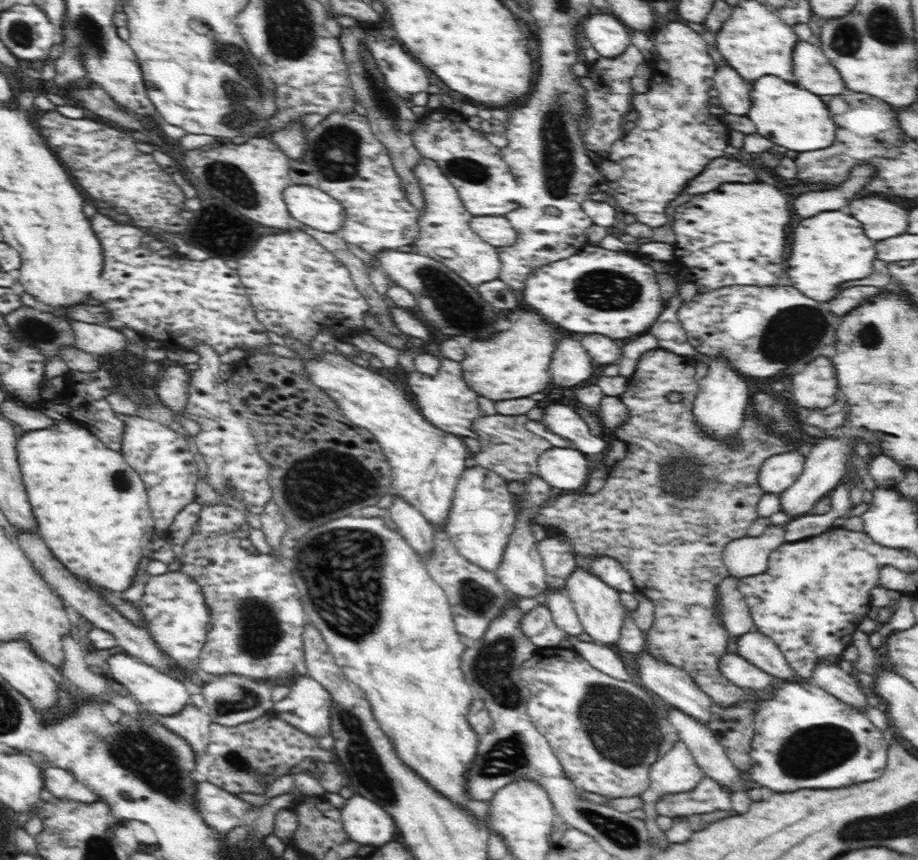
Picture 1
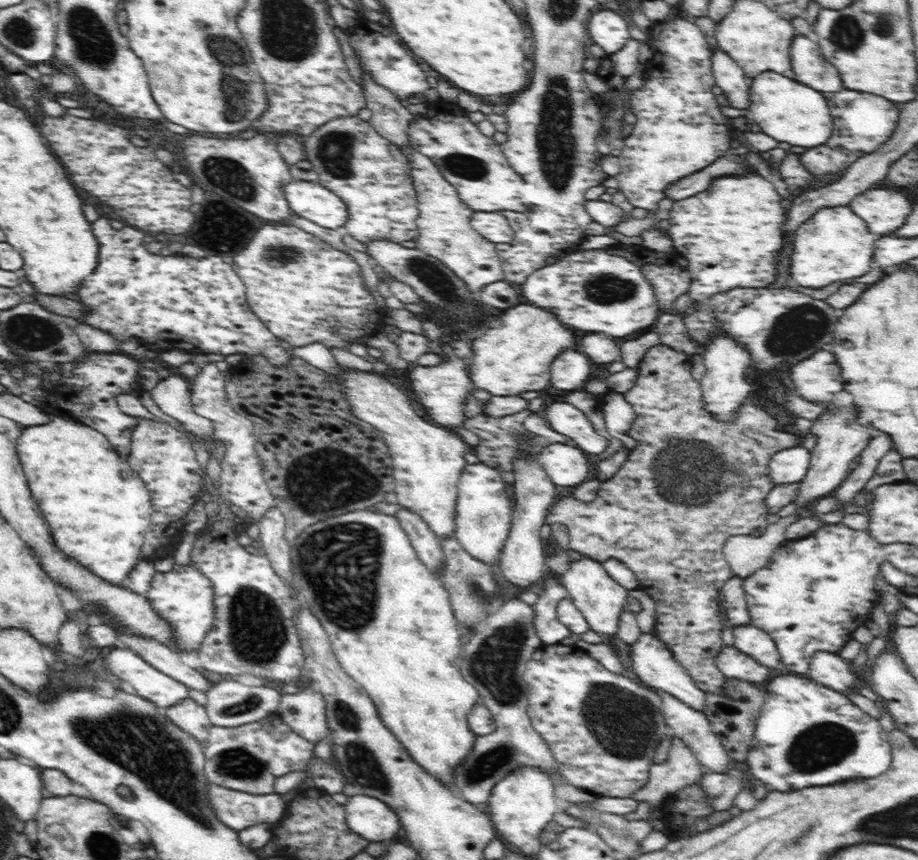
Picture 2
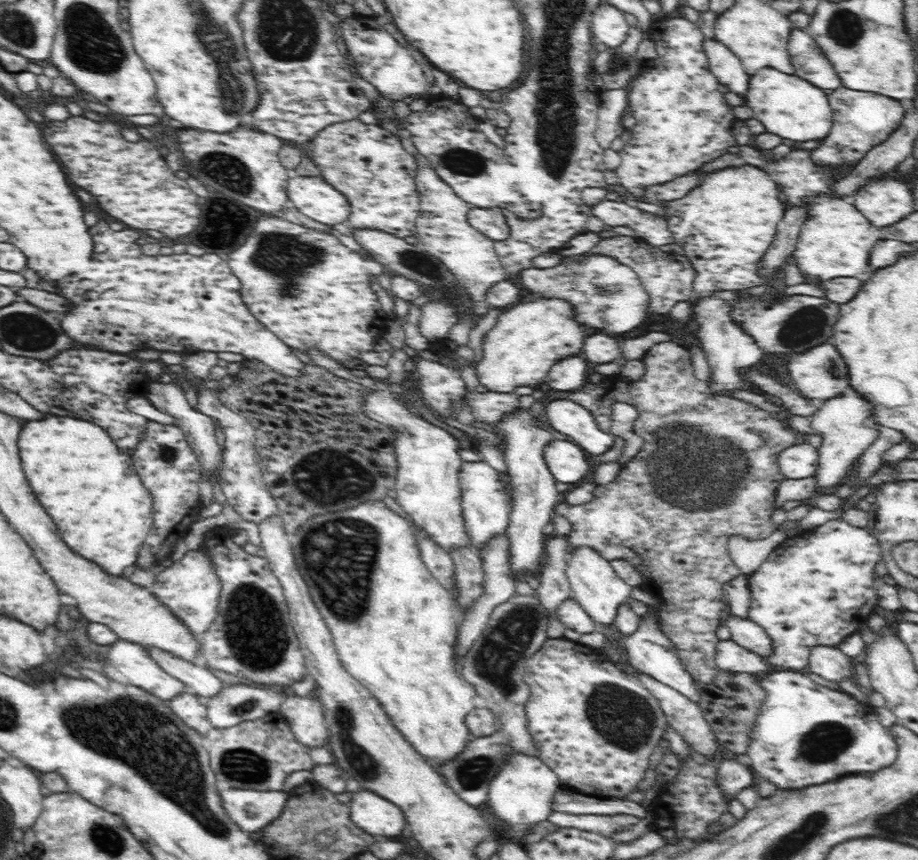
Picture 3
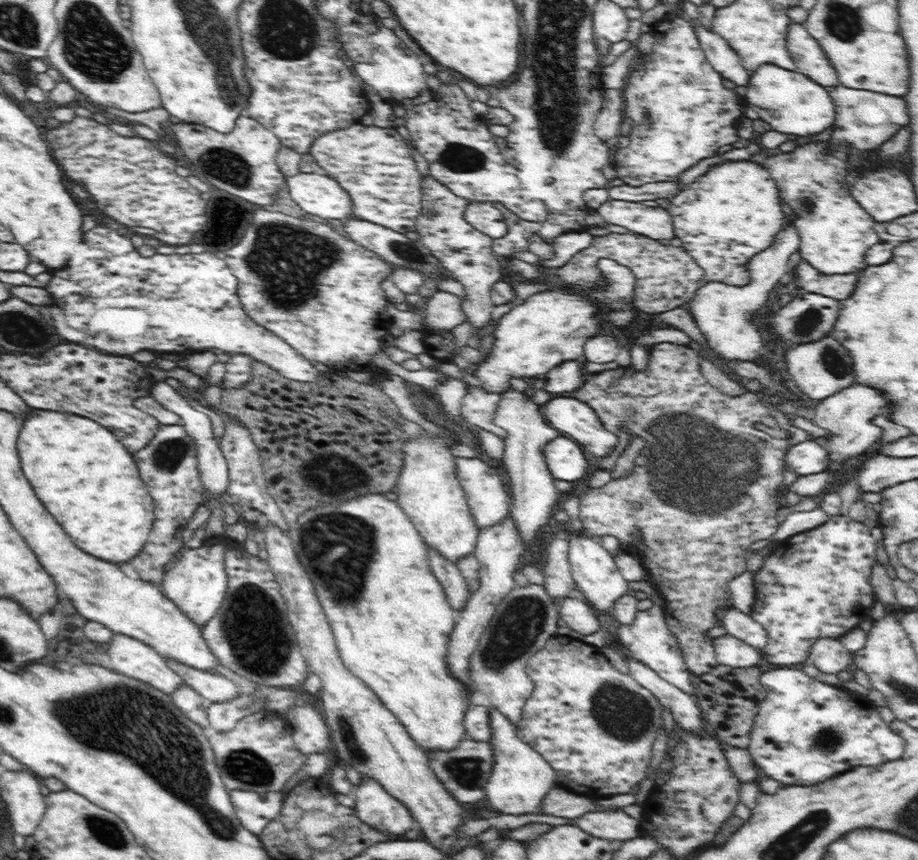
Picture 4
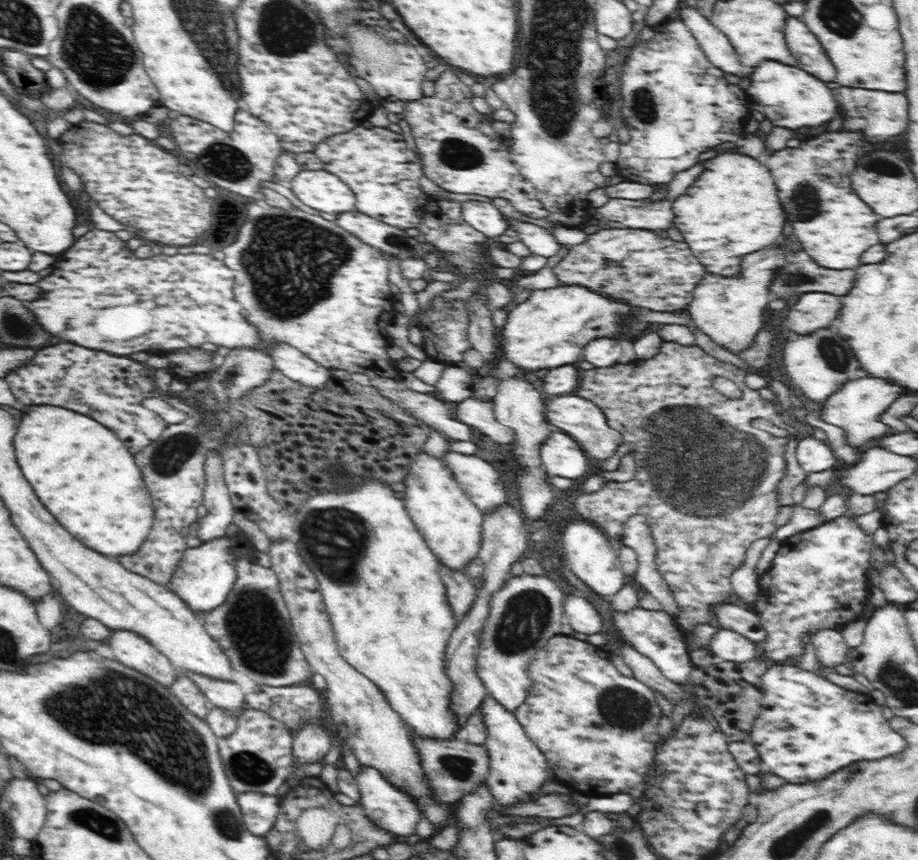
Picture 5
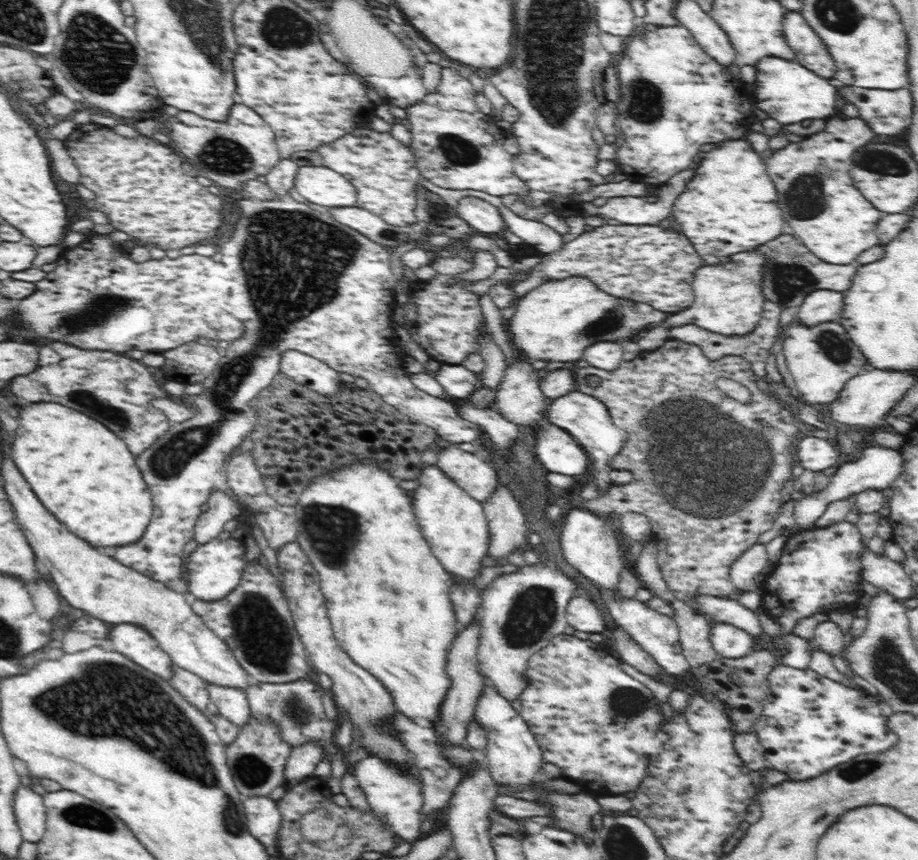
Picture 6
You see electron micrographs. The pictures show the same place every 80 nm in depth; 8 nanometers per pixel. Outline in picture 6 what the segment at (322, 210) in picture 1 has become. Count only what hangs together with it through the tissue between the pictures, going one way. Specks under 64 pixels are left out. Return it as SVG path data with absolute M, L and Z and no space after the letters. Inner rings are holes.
M302 166L295 189L306 200L323 207L357 206L356 188L342 175L324 166Z

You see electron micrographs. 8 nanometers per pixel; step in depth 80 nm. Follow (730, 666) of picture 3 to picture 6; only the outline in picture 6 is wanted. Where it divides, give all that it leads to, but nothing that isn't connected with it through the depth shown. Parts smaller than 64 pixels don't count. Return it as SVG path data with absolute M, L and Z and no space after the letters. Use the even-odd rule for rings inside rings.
M713 623L710 630L713 650L724 658L744 658L753 651L754 637L732 624Z

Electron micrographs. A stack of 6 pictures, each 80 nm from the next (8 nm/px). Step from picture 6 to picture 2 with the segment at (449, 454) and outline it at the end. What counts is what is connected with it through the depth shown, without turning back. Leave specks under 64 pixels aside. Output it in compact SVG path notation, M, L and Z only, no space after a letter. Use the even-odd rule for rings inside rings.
M486 463L467 464L457 484L456 530L454 538L472 557L493 566L498 563L505 540L508 538L514 502L506 492L506 483L499 471Z

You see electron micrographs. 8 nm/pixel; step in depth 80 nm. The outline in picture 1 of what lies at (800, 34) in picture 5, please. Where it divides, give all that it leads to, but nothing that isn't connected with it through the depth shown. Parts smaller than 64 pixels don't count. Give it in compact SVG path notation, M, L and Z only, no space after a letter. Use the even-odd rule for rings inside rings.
M799 40L793 50L795 84L824 98L850 92L818 43Z

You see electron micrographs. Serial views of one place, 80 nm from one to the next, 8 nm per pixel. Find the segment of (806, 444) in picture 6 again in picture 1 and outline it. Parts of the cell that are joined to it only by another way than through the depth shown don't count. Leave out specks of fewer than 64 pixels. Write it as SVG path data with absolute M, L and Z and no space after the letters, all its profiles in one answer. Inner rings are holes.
M789 451L768 457L758 472L758 487L764 493L783 493L804 470L805 458L800 451Z

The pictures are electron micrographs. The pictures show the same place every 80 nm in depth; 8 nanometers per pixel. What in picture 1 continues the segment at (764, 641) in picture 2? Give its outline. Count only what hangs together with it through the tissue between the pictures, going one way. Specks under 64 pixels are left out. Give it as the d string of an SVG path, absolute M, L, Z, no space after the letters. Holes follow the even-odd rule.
M757 630L748 632L735 638L734 642L738 645L739 656L754 667L772 675L777 682L780 680L800 682L800 678L788 665L778 646L764 634Z

